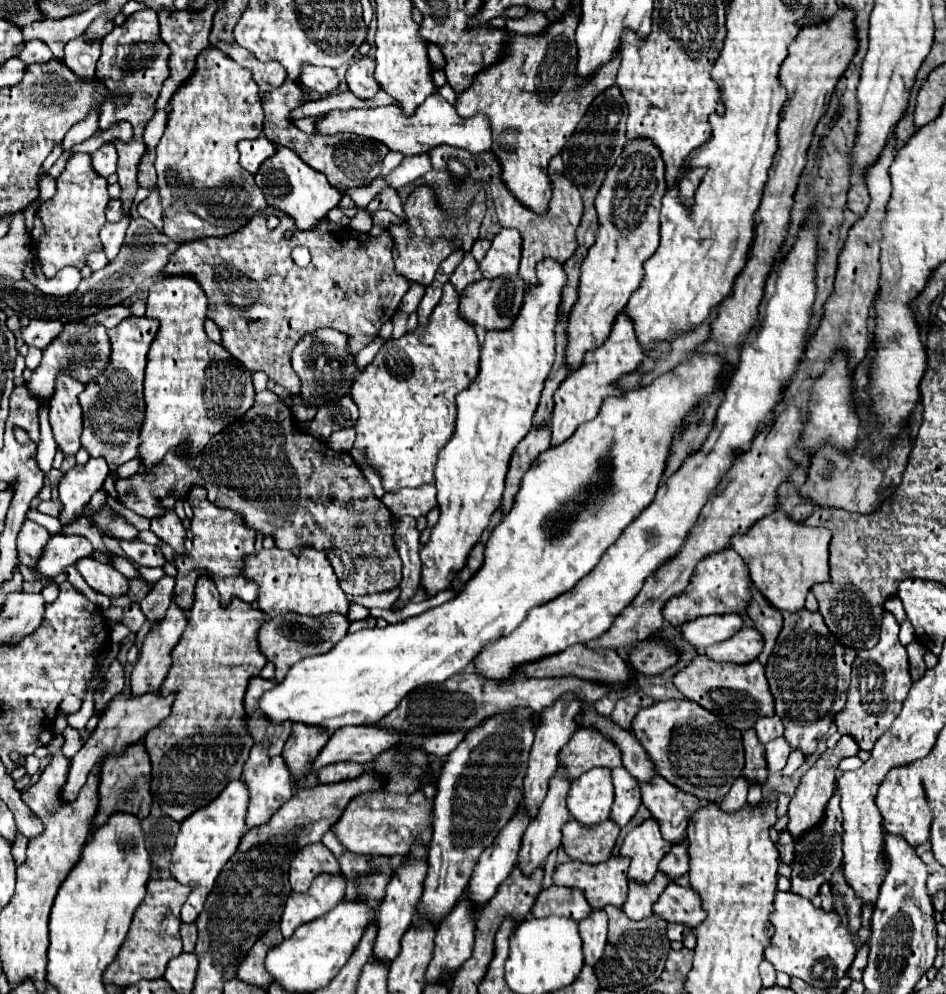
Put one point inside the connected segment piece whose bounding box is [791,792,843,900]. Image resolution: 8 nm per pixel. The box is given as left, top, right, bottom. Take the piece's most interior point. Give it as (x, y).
(818, 854)

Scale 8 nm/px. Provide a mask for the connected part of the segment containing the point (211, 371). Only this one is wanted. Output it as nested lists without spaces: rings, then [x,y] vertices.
[[[159,276],[149,290],[145,316],[157,316],[161,322],[147,356],[143,388],[145,420],[139,438],[139,460],[149,472],[173,448],[179,456],[195,458],[215,434],[255,404],[255,390],[251,372],[243,370],[221,344],[207,338],[203,330],[207,296],[191,276]]]

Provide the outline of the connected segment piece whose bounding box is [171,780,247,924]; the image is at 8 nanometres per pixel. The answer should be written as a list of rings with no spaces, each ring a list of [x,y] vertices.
[[[233,780],[227,784],[227,788],[219,794],[217,800],[213,800],[207,808],[193,812],[181,824],[171,858],[171,876],[177,882],[193,882],[193,890],[181,908],[183,924],[195,922],[195,918],[201,914],[205,898],[213,890],[219,872],[223,870],[227,860],[235,854],[241,834],[247,830],[245,814],[247,814],[247,786],[241,780]]]

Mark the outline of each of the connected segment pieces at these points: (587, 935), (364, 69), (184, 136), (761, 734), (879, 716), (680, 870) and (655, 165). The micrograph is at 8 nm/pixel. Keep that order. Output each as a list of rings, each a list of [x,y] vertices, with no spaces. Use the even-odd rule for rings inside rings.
[[[593,910],[579,922],[579,934],[583,940],[585,964],[595,966],[607,944],[607,914],[603,914],[603,910]]]
[[[359,56],[359,58],[353,58],[349,70],[347,70],[347,84],[349,84],[349,90],[357,96],[357,98],[363,98],[363,100],[369,100],[373,98],[377,92],[379,92],[379,84],[375,82],[375,60],[367,58],[367,56]]]
[[[209,48],[205,50],[199,58],[197,58],[197,70],[195,74],[189,78],[189,82],[185,82],[173,96],[171,100],[171,106],[173,106],[173,112],[169,116],[169,122],[167,122],[167,130],[157,146],[157,160],[155,160],[155,168],[157,168],[157,190],[159,190],[159,196],[161,196],[161,204],[163,204],[163,212],[165,212],[165,234],[175,240],[175,242],[189,242],[189,240],[199,240],[199,238],[223,238],[227,234],[233,234],[235,230],[241,230],[245,224],[239,224],[239,182],[249,182],[249,178],[253,178],[247,170],[243,170],[239,166],[239,150],[237,150],[237,144],[245,138],[259,138],[259,134],[263,132],[263,108],[261,108],[261,96],[259,96],[259,88],[257,84],[253,82],[251,78],[251,72],[241,68],[237,62],[233,62],[231,58],[227,58],[221,50],[217,48]],[[189,220],[197,220],[197,228],[189,226]]]
[[[771,716],[771,718],[759,718],[759,722],[755,724],[755,732],[761,744],[767,744],[775,738],[779,738],[783,734],[783,724],[779,716]]]
[[[885,614],[883,624],[881,624],[881,638],[877,642],[877,646],[873,650],[859,650],[857,658],[853,662],[853,672],[851,672],[851,686],[847,692],[847,704],[845,708],[835,716],[835,724],[839,728],[841,734],[849,734],[851,738],[855,738],[855,742],[859,744],[861,750],[871,750],[871,746],[875,744],[875,740],[891,726],[891,722],[897,718],[899,710],[901,710],[901,702],[905,700],[913,680],[909,674],[909,660],[907,660],[907,650],[905,646],[901,646],[899,642],[899,624],[891,614]]]
[[[687,840],[681,844],[675,844],[669,854],[659,862],[659,872],[667,874],[669,880],[677,880],[679,876],[687,874],[689,862],[687,862]]]
[[[637,138],[623,148],[615,166],[607,172],[595,200],[599,216],[597,240],[583,260],[579,296],[569,312],[565,348],[565,364],[569,372],[577,370],[583,364],[583,356],[609,338],[615,318],[643,280],[643,262],[653,256],[659,246],[659,208],[667,190],[663,170],[663,158],[651,140]]]

